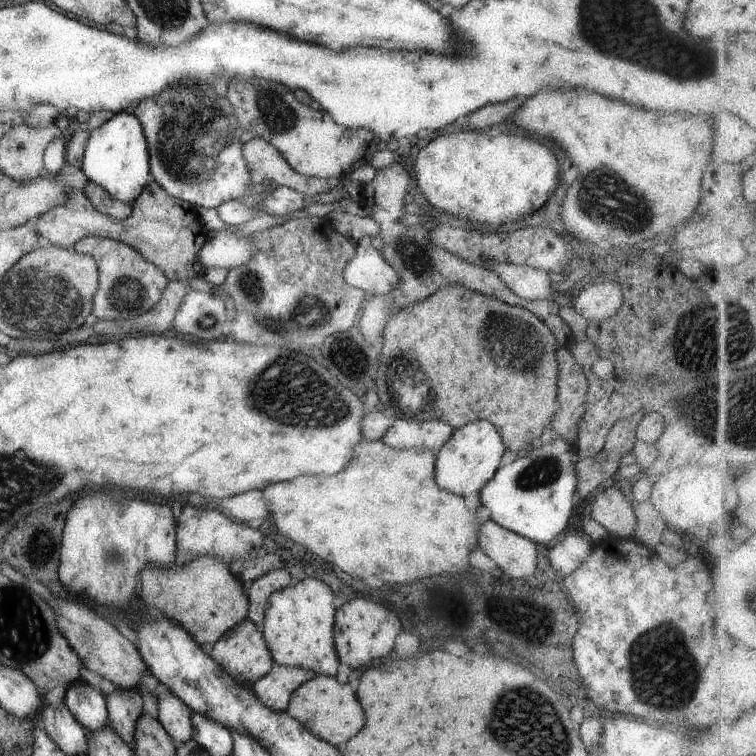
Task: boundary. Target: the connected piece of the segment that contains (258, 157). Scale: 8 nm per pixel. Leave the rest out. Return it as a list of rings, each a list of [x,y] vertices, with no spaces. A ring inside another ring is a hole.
[[[256,136],[242,143],[242,155],[251,183],[258,189],[269,186],[277,190],[294,190],[310,197],[328,192],[339,182],[338,179],[318,179],[300,175],[287,164],[275,147],[261,137]],[[264,180],[267,180],[266,183]]]

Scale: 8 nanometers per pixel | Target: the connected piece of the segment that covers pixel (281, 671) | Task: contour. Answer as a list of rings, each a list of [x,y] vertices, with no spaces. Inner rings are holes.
[[[273,663],[269,672],[258,678],[251,689],[267,708],[285,712],[291,692],[315,675],[303,667],[284,667]]]

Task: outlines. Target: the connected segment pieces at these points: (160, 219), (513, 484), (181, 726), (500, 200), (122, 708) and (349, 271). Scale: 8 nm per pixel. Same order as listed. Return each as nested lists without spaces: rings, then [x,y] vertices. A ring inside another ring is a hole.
[[[152,181],[143,186],[139,196],[131,203],[131,212],[122,219],[100,213],[83,192],[77,191],[73,192],[62,205],[54,206],[35,218],[33,226],[39,241],[64,249],[70,249],[76,240],[84,236],[107,237],[125,243],[139,251],[147,262],[159,267],[168,281],[176,281],[202,276],[205,270],[199,262],[198,252],[210,233],[199,222],[196,209],[191,203],[169,196],[159,184]]]
[[[558,436],[557,440],[548,444],[540,444],[538,441],[528,446],[528,449],[519,454],[510,464],[499,467],[493,476],[478,490],[480,503],[489,510],[490,519],[508,531],[516,535],[524,536],[525,539],[534,543],[549,542],[551,538],[563,532],[567,524],[575,502],[575,473],[574,464],[579,460],[576,454],[576,444],[568,443]]]
[[[175,695],[157,696],[157,720],[176,744],[191,740],[192,710]]]
[[[477,129],[439,133],[419,150],[413,164],[416,185],[425,201],[437,210],[479,224],[515,222],[541,208],[557,186],[557,160],[547,146],[507,134],[489,138]]]
[[[115,687],[113,693],[104,698],[104,701],[109,726],[133,750],[135,721],[143,714],[141,711],[142,702],[139,688],[121,690]]]
[[[368,235],[357,240],[354,255],[344,266],[342,277],[347,284],[364,290],[368,296],[388,293],[398,283],[394,268],[371,245]]]

